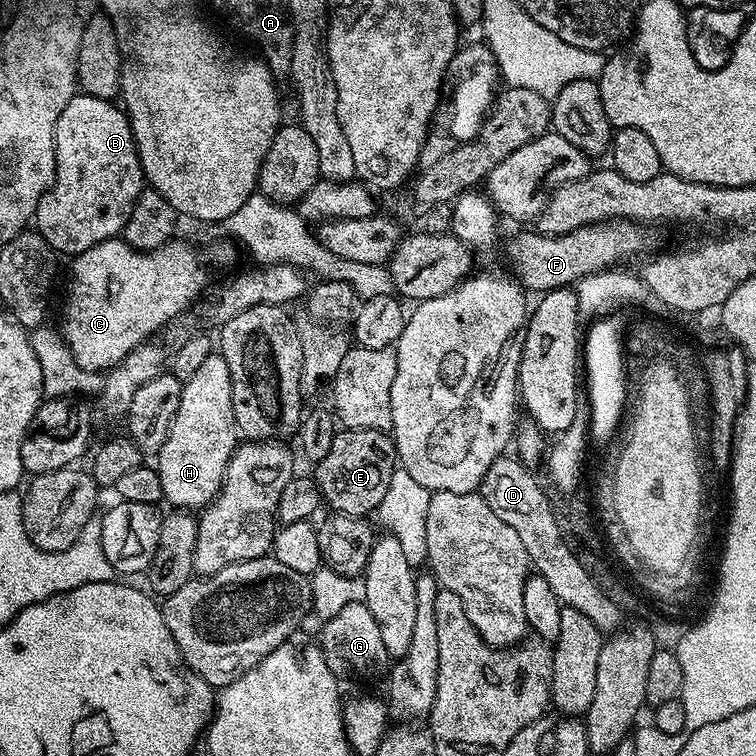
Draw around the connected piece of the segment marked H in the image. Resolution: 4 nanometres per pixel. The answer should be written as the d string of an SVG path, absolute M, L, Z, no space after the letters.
M213 354L210 358L206 358L206 362L202 362L198 374L183 381L181 405L178 406L169 436L158 453L156 461L160 461L155 461L154 467L162 478L164 500L172 503L171 507L176 510L203 509L220 493L220 487L224 485L228 463L232 461L232 455L236 453L237 447L238 429L234 418L230 366L225 362L223 356Z

